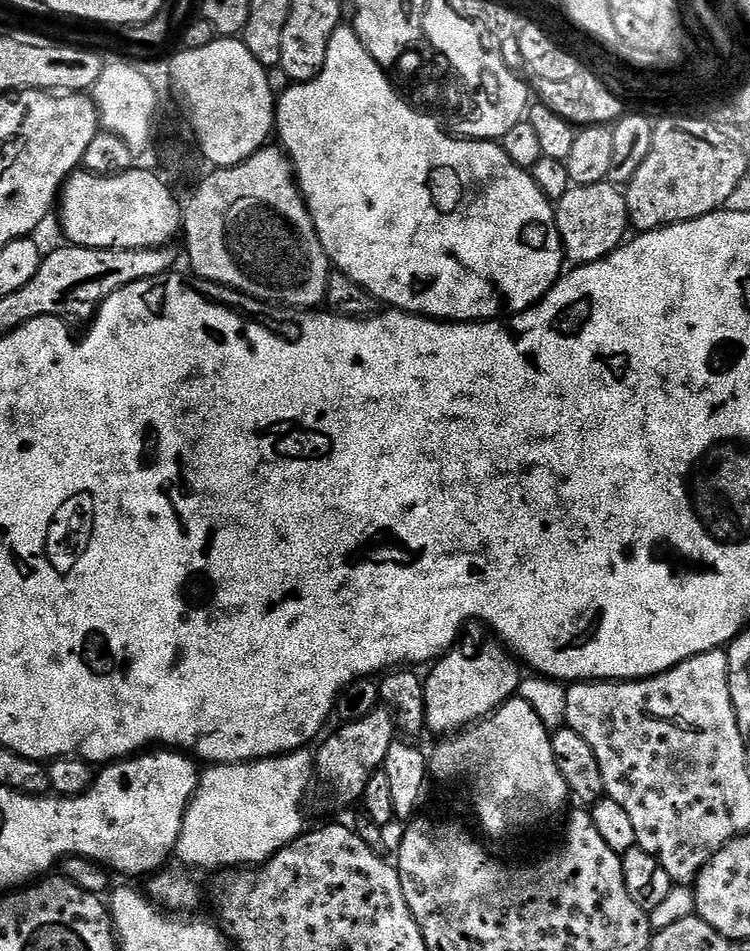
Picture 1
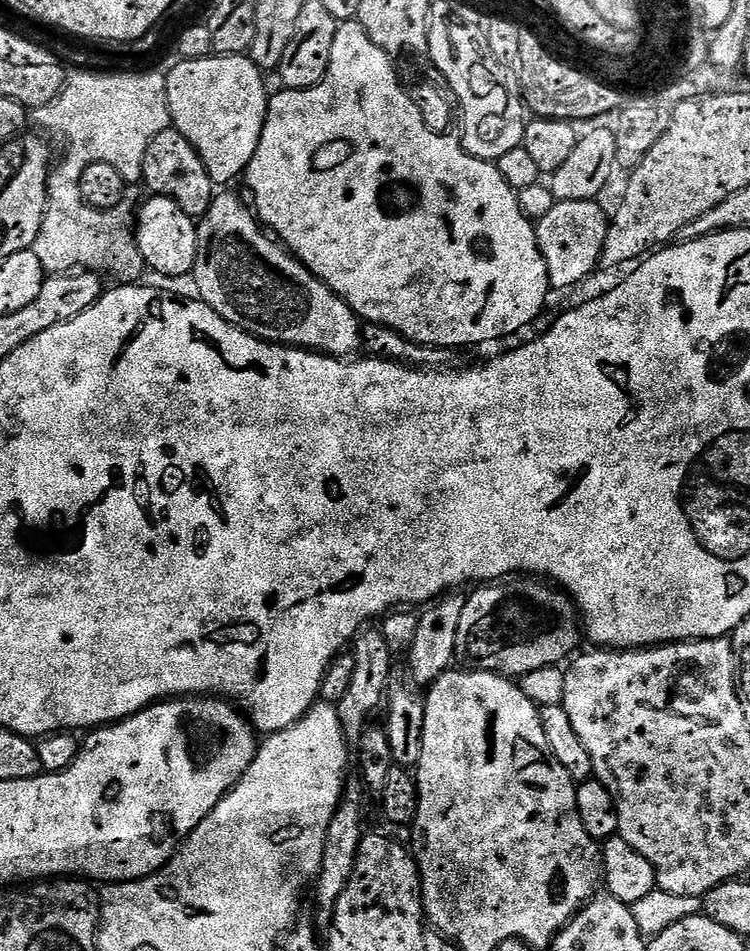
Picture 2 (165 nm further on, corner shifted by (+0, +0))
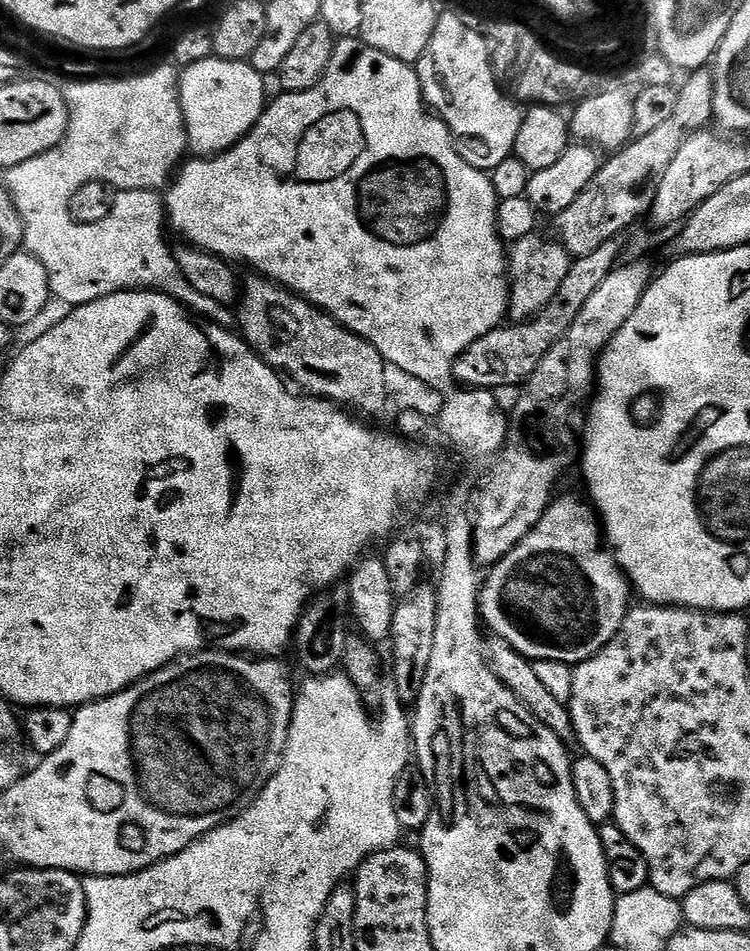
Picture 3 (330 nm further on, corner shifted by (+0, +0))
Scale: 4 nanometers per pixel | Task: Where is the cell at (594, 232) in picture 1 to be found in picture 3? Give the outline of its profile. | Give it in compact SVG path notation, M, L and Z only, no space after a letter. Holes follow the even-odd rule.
M540 234L527 236L511 245L508 257L510 303L507 319L512 322L535 320L543 308L550 306L562 282L566 282L566 274L570 274L573 263L574 257L561 244L552 238L543 240Z

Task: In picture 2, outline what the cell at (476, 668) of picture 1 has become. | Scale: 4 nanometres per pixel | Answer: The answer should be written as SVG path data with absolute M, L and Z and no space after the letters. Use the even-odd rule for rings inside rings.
M508 578L477 588L480 589L473 596L465 599L462 618L458 622L456 655L459 663L464 663L461 665L478 672L496 672L500 676L519 678L530 674L530 670L563 665L577 651L580 636L582 640L582 617L575 600L567 592L540 578Z

